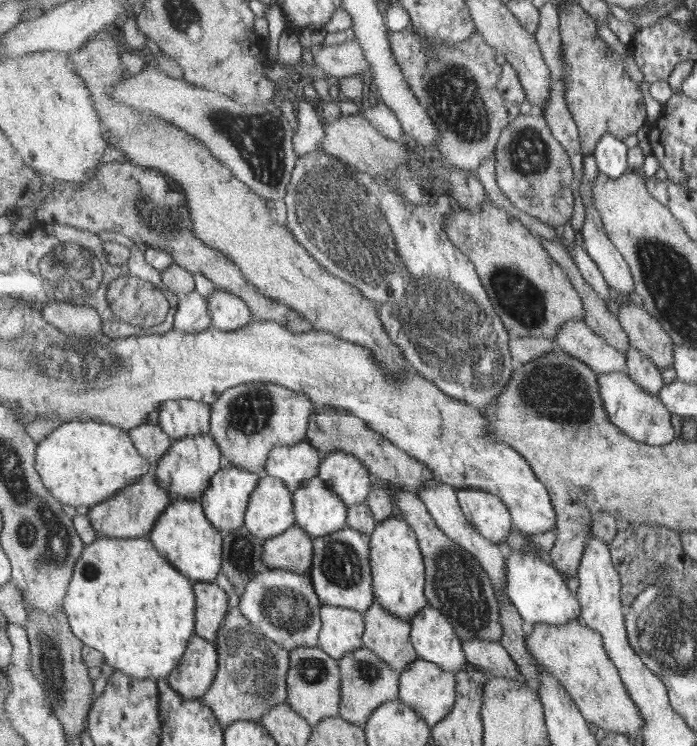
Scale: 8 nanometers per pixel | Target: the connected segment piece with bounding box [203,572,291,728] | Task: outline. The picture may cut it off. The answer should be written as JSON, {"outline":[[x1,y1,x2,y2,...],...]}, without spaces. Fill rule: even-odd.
{"outline":[[219,572,214,582,230,597,230,611,215,641,221,660,218,676,203,702,213,709,224,728,239,720,259,722,271,707,288,702,291,651,278,646,240,612,240,596,226,574]]}

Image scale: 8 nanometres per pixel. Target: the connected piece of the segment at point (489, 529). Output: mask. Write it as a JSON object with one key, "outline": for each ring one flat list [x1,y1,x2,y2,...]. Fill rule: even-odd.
{"outline":[[459,488,458,501,465,516,481,535,503,546,515,529,508,506,495,495,475,488]]}

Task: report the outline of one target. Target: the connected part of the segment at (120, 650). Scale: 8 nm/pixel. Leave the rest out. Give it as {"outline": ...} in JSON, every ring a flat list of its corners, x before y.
{"outline":[[148,536,136,539,109,539,101,537,94,543,86,545,83,549,83,554,79,557,79,562,77,562,77,566,75,566,73,580,71,580,71,588,67,590,67,596,65,596,65,612,69,614,69,622,71,622,73,632,75,632,87,646,91,646,91,648,95,648,95,650,101,650,113,670,122,671,124,674,137,679,155,679,158,681,169,678,175,671,175,668,179,667,183,655,185,655,185,651,187,647,189,647,190,641,195,636,196,595,194,582,171,564,167,557,163,557,158,549,155,548,153,540]]}

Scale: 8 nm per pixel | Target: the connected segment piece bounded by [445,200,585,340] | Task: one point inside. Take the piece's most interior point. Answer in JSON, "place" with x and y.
{"place":[534,296]}

